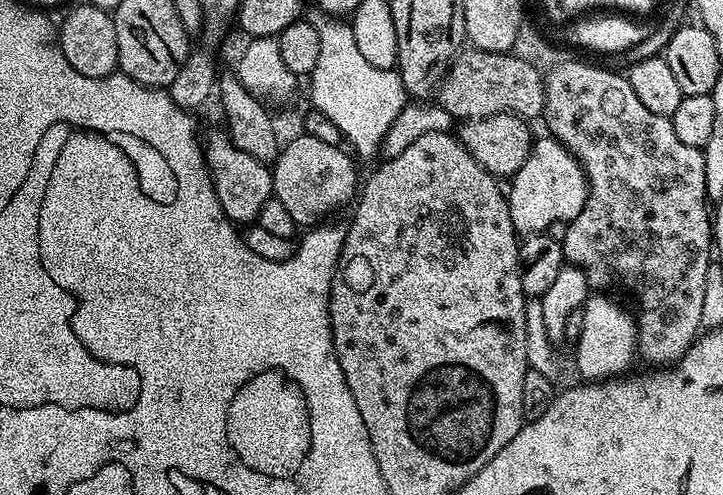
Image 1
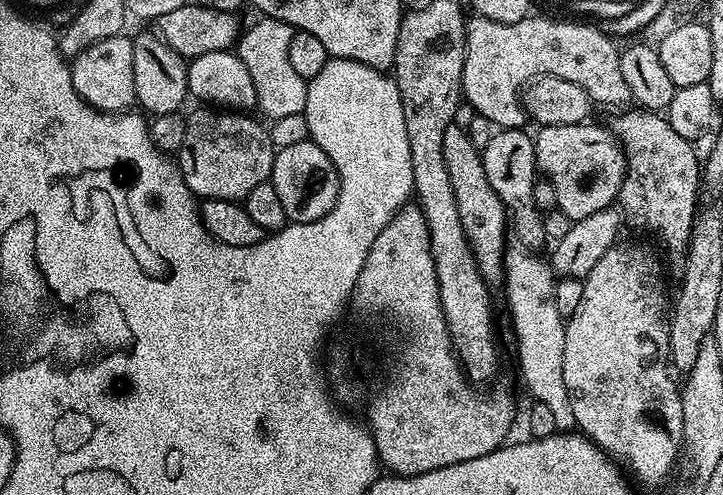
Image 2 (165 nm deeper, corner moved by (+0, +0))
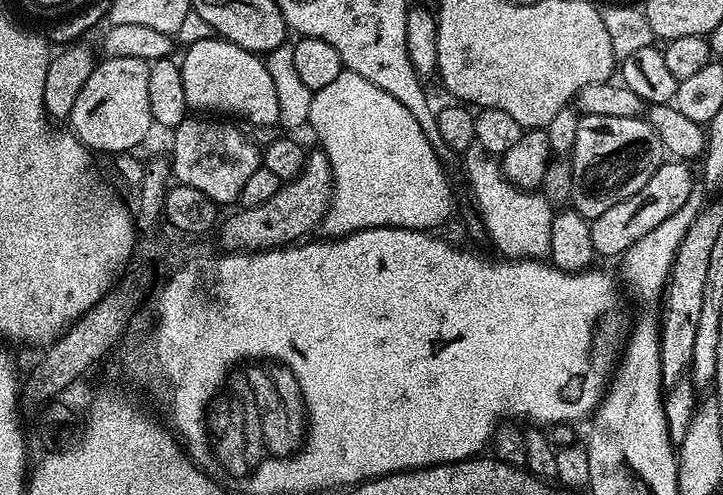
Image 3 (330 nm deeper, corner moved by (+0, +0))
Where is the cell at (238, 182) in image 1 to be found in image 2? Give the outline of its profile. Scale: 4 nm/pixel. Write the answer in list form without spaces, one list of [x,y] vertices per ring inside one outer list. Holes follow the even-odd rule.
[[[198,108],[186,116],[186,138],[178,153],[180,176],[197,198],[243,202],[254,186],[269,183],[275,151],[268,129],[236,110]]]

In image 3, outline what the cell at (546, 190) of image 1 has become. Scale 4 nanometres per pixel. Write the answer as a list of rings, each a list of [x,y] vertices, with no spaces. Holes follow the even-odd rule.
[[[581,115],[578,138],[570,153],[572,160],[571,207],[581,212],[589,222],[618,202],[625,202],[650,181],[665,163],[666,153],[658,134],[640,116],[606,118]]]

